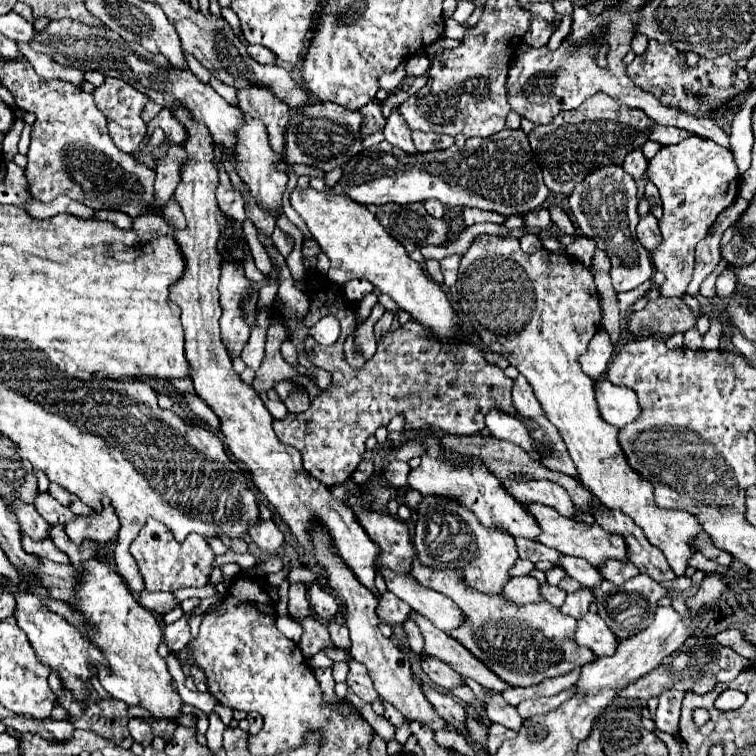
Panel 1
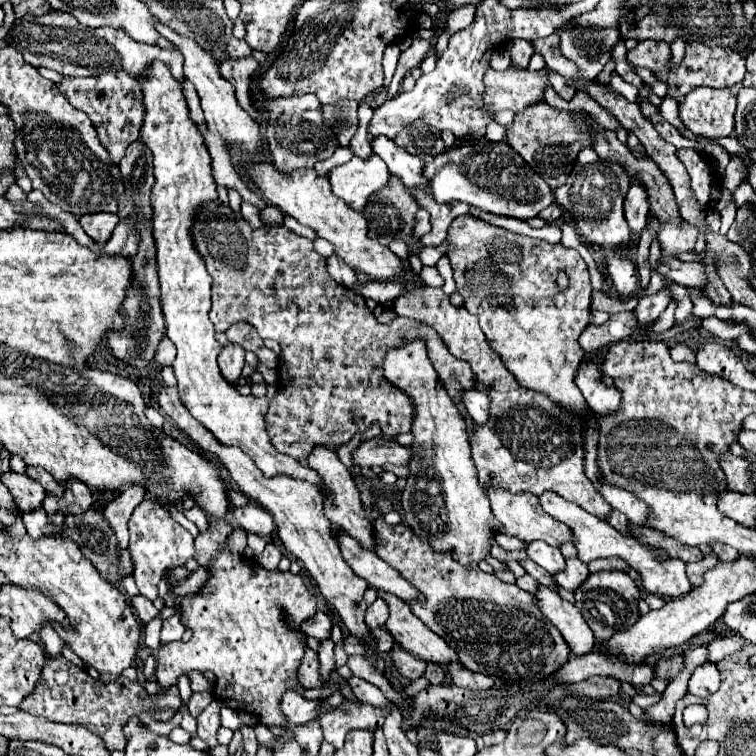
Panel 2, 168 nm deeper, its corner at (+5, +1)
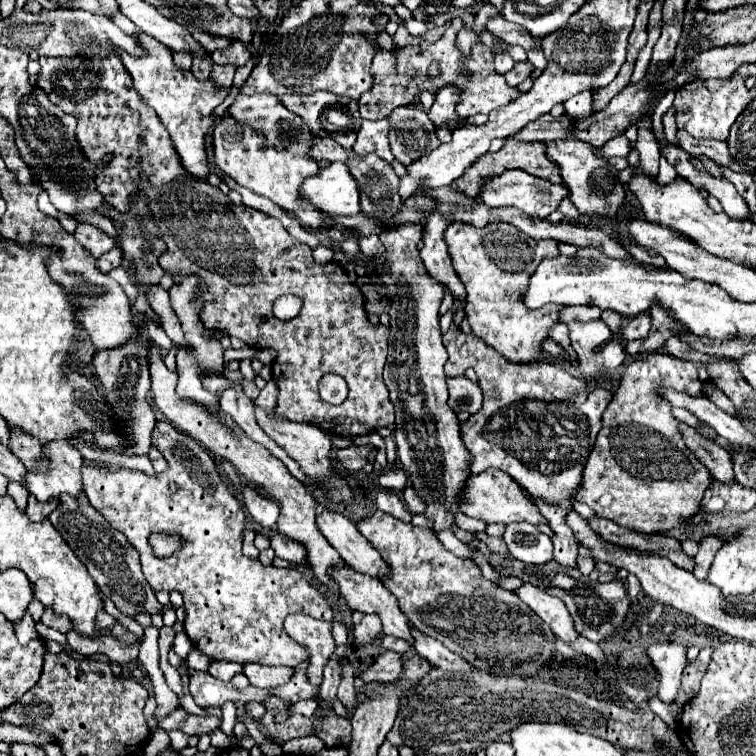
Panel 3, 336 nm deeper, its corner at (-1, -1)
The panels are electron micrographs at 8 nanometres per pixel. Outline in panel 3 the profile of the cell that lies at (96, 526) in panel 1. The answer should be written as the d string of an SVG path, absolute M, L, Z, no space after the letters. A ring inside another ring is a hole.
M50 442L44 446L44 454L50 458L50 474L26 474L26 488L36 500L48 502L60 494L82 494L80 468L84 466L82 454L68 442Z

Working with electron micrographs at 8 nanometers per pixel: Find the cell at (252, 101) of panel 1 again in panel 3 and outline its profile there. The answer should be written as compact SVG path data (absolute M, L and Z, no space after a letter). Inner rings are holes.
M236 40L236 42L234 42L230 48L226 48L226 50L216 50L216 52L212 52L212 60L216 60L216 64L234 64L236 68L244 66L250 58L252 58L250 50L246 50L246 46L244 46L240 40Z

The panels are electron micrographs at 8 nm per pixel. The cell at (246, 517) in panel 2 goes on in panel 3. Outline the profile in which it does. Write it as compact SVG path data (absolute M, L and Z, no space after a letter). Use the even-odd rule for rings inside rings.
M244 488L244 506L250 512L250 516L266 530L274 530L278 520L278 504L274 500L268 500L260 496L252 488Z

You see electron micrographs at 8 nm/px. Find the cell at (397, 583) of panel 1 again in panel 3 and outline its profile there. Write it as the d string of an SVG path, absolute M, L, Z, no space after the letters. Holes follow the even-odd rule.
M332 510L322 512L316 518L316 524L320 532L326 536L326 540L344 558L344 562L356 572L374 576L378 580L392 574L384 558L372 548L372 544L358 532L356 524L348 520L344 514L338 514Z

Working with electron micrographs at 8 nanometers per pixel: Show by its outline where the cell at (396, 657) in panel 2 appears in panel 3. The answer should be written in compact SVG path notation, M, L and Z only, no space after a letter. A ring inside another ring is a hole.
M384 652L364 674L360 674L360 678L364 682L372 682L372 680L396 682L400 678L400 672L404 670L404 664L400 664L400 656L402 656L400 652Z

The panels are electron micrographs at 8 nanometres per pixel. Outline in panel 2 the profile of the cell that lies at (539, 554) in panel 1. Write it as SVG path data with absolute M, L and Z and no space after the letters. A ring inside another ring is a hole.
M496 534L496 542L498 542L504 550L522 550L522 548L524 548L524 542L522 542L522 540L510 538L510 536L504 536L504 534Z

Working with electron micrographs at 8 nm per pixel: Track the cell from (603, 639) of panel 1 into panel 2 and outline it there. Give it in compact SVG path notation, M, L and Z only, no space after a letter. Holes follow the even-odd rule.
M542 584L534 592L534 600L542 614L560 630L574 656L584 656L594 650L596 638L590 626L582 622L582 614L572 602L566 602L558 592Z

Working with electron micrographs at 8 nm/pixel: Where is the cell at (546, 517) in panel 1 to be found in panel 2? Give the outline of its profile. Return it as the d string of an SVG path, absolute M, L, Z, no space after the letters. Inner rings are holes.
M490 486L486 488L486 496L490 498L490 504L492 504L492 514L494 518L500 522L498 526L498 532L502 534L508 534L508 536L516 536L524 542L534 542L534 540L544 540L552 546L560 546L562 542L572 542L570 538L570 528L566 528L562 522L550 518L540 502L538 502L538 496L534 494L526 494L526 492L518 492L518 494L510 494L506 488L498 488L498 486Z

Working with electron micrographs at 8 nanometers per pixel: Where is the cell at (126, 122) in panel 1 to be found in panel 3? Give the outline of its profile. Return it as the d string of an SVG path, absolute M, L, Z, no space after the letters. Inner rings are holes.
M110 54L100 62L84 60L82 56L42 56L40 66L38 86L44 88L44 92L50 96L50 102L78 118L76 138L84 154L98 164L96 186L104 194L104 200L116 210L126 212L130 208L128 204L132 202L132 192L136 192L138 184L142 182L146 186L146 192L150 196L148 208L156 216L162 238L168 246L166 254L160 256L160 266L176 278L188 274L200 276L200 292L206 302L200 314L204 326L210 330L222 330L228 336L236 336L252 348L274 348L278 352L274 360L274 380L278 384L280 396L274 412L292 422L316 424L326 432L334 432L346 438L370 434L380 428L394 432L394 408L388 396L388 388L382 380L382 368L388 350L388 326L374 326L368 320L364 296L360 288L346 276L346 270L338 262L316 264L312 260L312 248L292 238L284 230L280 220L248 206L240 212L220 188L212 188L208 182L190 176L180 166L178 154L170 142L166 128L158 128L152 110L140 100L140 94L134 90L132 78L128 76L128 70L124 68L118 54ZM282 294L294 294L302 298L300 314L288 322L282 322L272 314L272 304ZM326 372L340 374L348 384L350 394L340 406L324 402L318 394L320 378Z

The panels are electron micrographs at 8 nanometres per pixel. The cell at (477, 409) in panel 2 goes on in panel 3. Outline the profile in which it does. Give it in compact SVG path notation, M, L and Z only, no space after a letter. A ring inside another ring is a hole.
M464 376L448 378L448 392L450 392L448 404L454 408L454 412L474 414L474 412L478 412L482 408L480 386L470 382Z

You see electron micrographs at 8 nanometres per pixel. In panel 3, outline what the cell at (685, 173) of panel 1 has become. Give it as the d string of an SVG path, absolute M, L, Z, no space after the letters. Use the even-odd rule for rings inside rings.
M642 312L640 316L630 318L630 322L620 330L620 334L622 334L622 338L626 338L626 340L646 338L650 326L652 326L652 316L650 316L650 312Z

